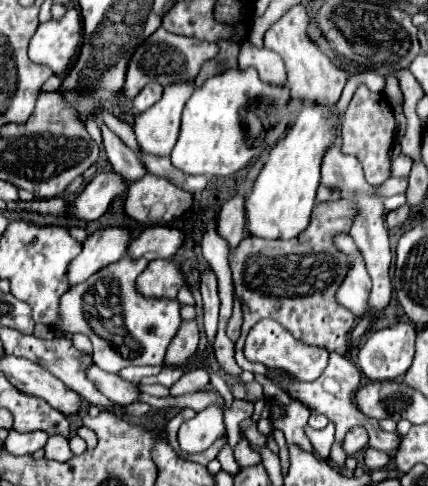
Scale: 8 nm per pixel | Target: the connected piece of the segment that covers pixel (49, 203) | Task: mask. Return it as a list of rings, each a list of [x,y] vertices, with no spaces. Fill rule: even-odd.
[[[112,170],[110,172],[98,172],[86,186],[84,190],[74,198],[74,202],[66,202],[64,198],[46,198],[46,200],[32,200],[30,210],[38,214],[52,214],[52,216],[68,216],[76,220],[98,220],[110,202],[126,192],[124,180],[116,176]]]

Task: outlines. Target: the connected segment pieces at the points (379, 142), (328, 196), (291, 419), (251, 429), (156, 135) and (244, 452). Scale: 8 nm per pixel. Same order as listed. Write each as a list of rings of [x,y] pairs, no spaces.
[[[360,84],[354,92],[350,102],[350,110],[342,124],[342,148],[348,154],[354,154],[362,164],[364,178],[372,186],[380,186],[390,178],[390,148],[396,142],[396,120],[392,106],[388,104],[386,96],[370,92],[364,84]]]
[[[320,184],[320,188],[318,188],[318,196],[316,196],[318,204],[320,204],[320,202],[336,202],[336,200],[340,200],[340,198],[342,198],[342,196],[340,196],[338,188],[328,188],[328,186]]]
[[[290,402],[290,404],[284,406],[284,408],[286,408],[286,418],[276,420],[276,422],[274,422],[274,428],[278,428],[278,430],[284,432],[288,444],[296,444],[296,446],[300,446],[302,450],[306,448],[308,452],[312,452],[314,448],[312,448],[310,440],[308,440],[306,434],[304,434],[304,426],[306,426],[308,416],[310,416],[312,412],[304,410],[302,404],[296,404],[296,402]]]
[[[249,418],[240,423],[240,430],[244,432],[244,436],[248,438],[248,442],[256,444],[256,446],[266,446],[266,436],[257,430],[255,424],[249,426]]]
[[[180,82],[164,88],[164,96],[146,112],[134,118],[134,136],[142,154],[168,156],[180,132],[180,116],[194,82]]]
[[[246,438],[240,440],[240,444],[233,449],[234,457],[240,467],[249,467],[260,464],[260,454],[250,448]]]

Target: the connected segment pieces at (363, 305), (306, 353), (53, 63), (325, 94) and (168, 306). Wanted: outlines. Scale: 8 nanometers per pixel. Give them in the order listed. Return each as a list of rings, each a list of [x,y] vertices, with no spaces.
[[[344,234],[336,236],[336,246],[350,258],[350,272],[344,278],[340,290],[336,292],[336,300],[348,308],[354,316],[362,316],[368,310],[368,294],[370,294],[370,276],[364,268],[364,260],[354,240]]]
[[[260,320],[248,334],[244,346],[244,354],[252,362],[262,362],[264,366],[276,366],[288,370],[292,376],[300,380],[316,380],[328,366],[328,350],[320,346],[312,346],[296,340],[286,328],[276,324],[274,320]]]
[[[76,8],[60,20],[48,20],[38,24],[34,36],[30,38],[28,56],[36,64],[46,64],[56,76],[62,76],[68,70],[68,64],[76,56],[76,50],[82,42],[82,24]]]
[[[302,4],[294,6],[292,10],[288,10],[276,24],[270,26],[270,30],[264,36],[264,46],[272,52],[276,52],[284,64],[286,64],[286,72],[288,72],[288,90],[292,100],[302,100],[302,102],[310,102],[310,104],[318,104],[324,108],[332,108],[340,94],[342,88],[346,84],[346,74],[336,68],[308,38],[306,28],[308,28],[308,14],[306,8]]]
[[[124,256],[60,298],[60,320],[54,330],[86,334],[94,346],[94,364],[104,372],[118,372],[126,366],[162,366],[166,348],[182,324],[178,300],[152,300],[136,290],[136,278],[146,266],[146,260]]]

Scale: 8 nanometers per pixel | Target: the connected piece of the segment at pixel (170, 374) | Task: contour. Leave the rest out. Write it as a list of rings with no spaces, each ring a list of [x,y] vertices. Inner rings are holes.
[[[162,368],[162,372],[158,374],[158,376],[152,376],[152,378],[144,378],[142,382],[144,384],[162,384],[162,386],[166,386],[166,388],[172,388],[184,374],[186,374],[188,370],[184,370],[184,368]]]

